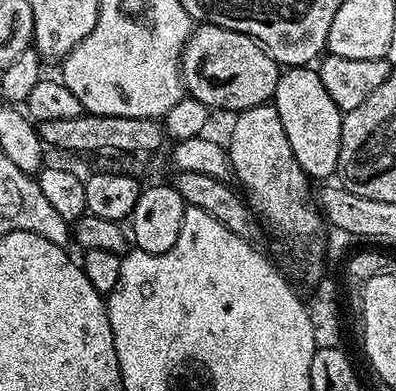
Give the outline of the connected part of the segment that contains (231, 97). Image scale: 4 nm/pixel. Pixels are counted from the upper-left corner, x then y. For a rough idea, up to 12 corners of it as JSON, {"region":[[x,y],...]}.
{"region":[[207,22],[180,55],[185,93],[231,114],[269,103],[281,65]]}

